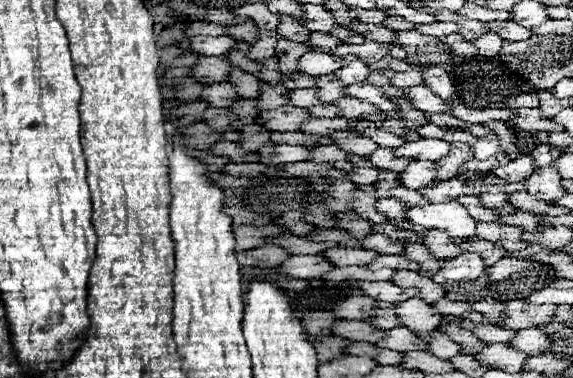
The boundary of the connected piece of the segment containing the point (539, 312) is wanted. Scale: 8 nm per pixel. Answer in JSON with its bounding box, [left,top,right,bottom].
[496,300,556,330]

